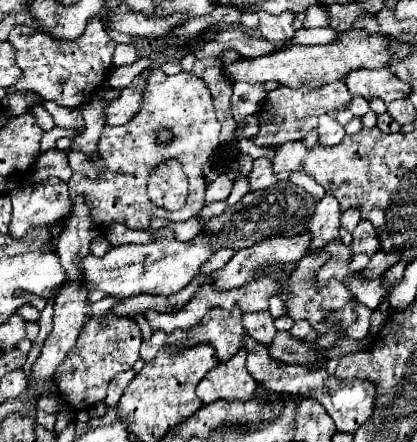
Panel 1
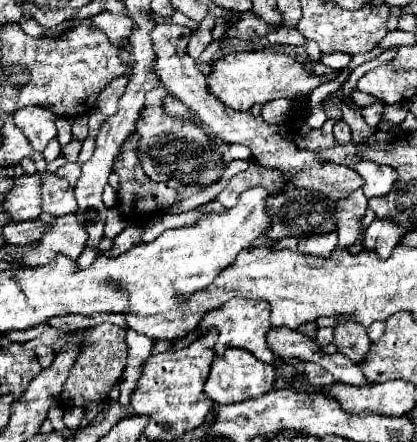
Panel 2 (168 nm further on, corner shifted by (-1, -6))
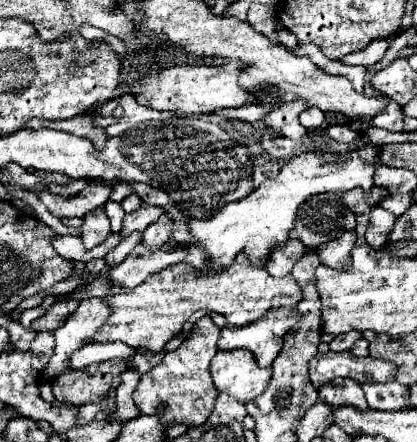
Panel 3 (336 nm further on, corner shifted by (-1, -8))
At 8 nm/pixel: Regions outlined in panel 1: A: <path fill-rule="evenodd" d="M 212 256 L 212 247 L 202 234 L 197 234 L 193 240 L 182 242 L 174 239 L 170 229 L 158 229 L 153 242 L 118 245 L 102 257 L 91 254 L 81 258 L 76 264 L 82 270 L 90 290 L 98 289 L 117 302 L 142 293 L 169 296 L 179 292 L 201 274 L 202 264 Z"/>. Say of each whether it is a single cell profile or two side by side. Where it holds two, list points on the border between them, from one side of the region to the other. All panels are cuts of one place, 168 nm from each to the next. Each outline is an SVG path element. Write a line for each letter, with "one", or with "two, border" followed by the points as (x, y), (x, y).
A: one

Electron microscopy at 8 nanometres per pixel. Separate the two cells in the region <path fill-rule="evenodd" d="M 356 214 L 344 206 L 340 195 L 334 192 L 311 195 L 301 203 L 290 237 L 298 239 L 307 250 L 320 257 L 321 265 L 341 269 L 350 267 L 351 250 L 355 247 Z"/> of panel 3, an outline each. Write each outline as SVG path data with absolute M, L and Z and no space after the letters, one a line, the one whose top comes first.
M334 192L311 195L301 203L296 213L296 223L290 230L290 237L298 239L305 247L315 247L338 238L347 231L354 231L356 226L356 214L353 214L347 206L344 206L340 195Z
M347 231L334 240L308 247L307 250L320 257L321 265L334 269L348 268L355 241L355 231Z

